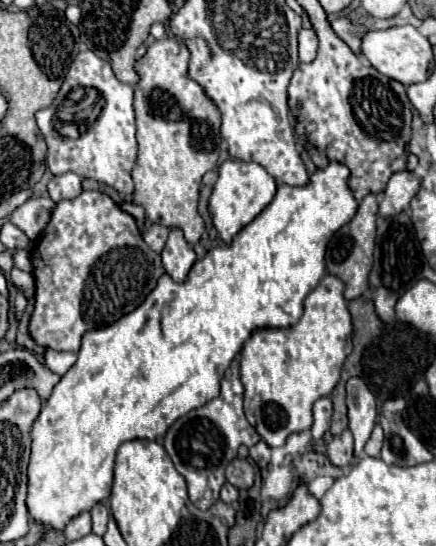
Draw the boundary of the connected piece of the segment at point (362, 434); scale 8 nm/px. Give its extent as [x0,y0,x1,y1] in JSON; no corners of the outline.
[347,377,377,457]

